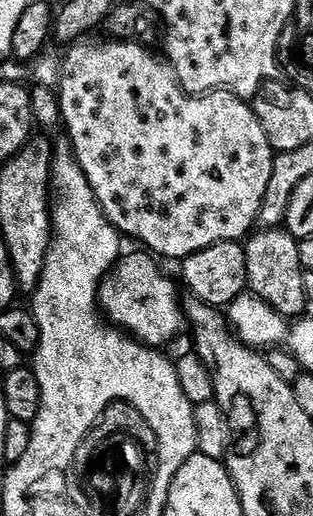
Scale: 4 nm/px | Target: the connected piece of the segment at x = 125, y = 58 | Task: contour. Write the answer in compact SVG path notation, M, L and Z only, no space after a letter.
M82 39L70 46L61 65L61 82L55 85L58 107L61 109L61 122L67 134L67 140L72 148L75 159L87 179L87 183L97 205L105 213L105 217L117 228L118 233L126 238L134 237L142 241L144 248L150 254L158 258L170 257L174 263L180 263L186 257L195 255L195 251L203 251L215 243L224 241L241 241L250 236L251 230L257 225L259 207L263 203L263 195L267 195L267 183L271 179L271 167L275 151L259 123L259 119L253 114L253 106L250 102L242 101L228 91L214 91L204 95L190 95L182 89L173 73L173 66L166 60L152 57L140 43L102 39Z

